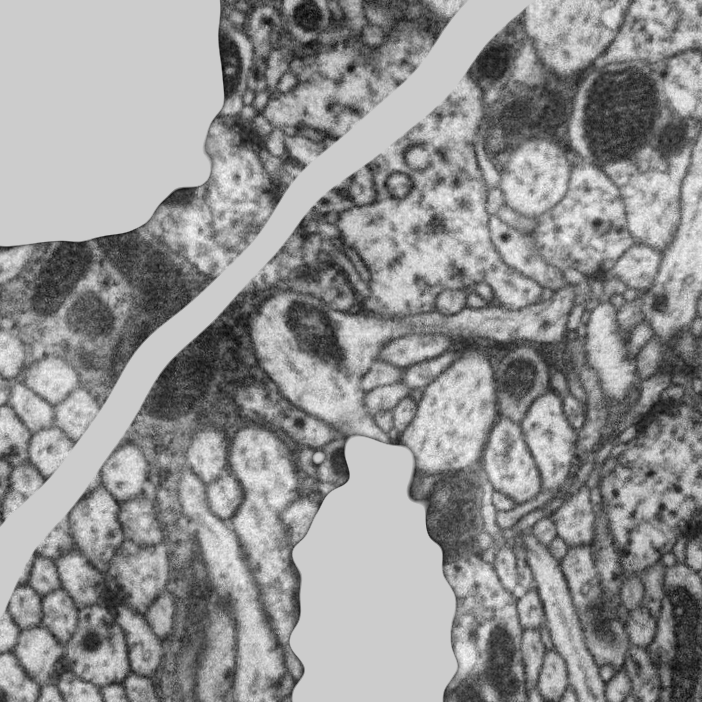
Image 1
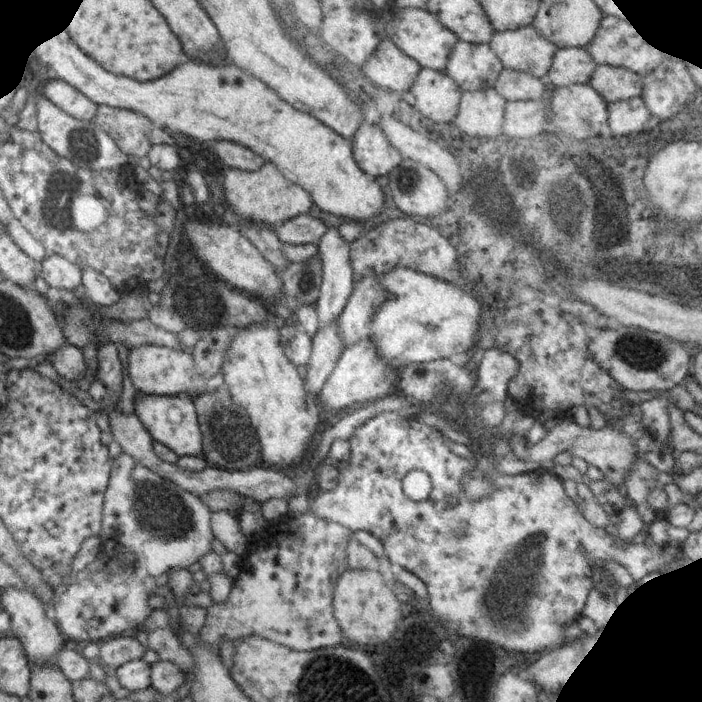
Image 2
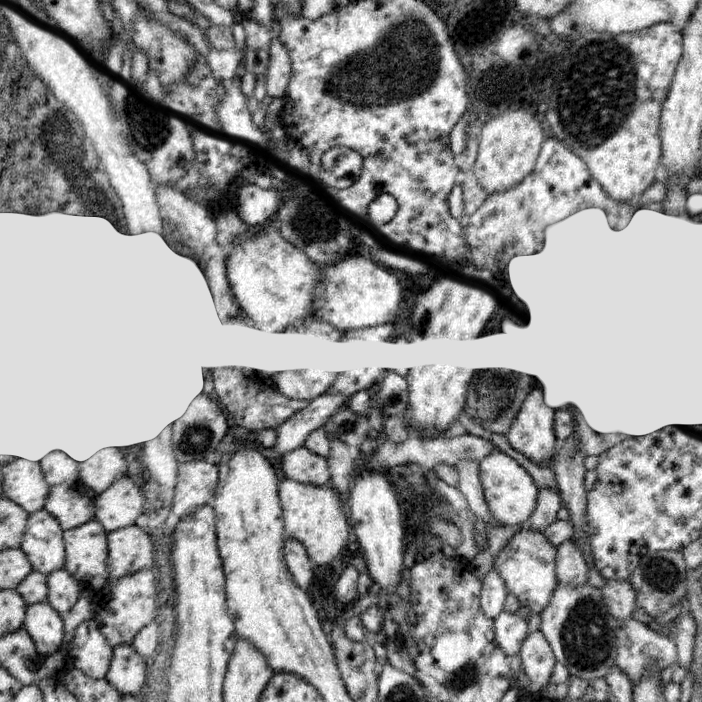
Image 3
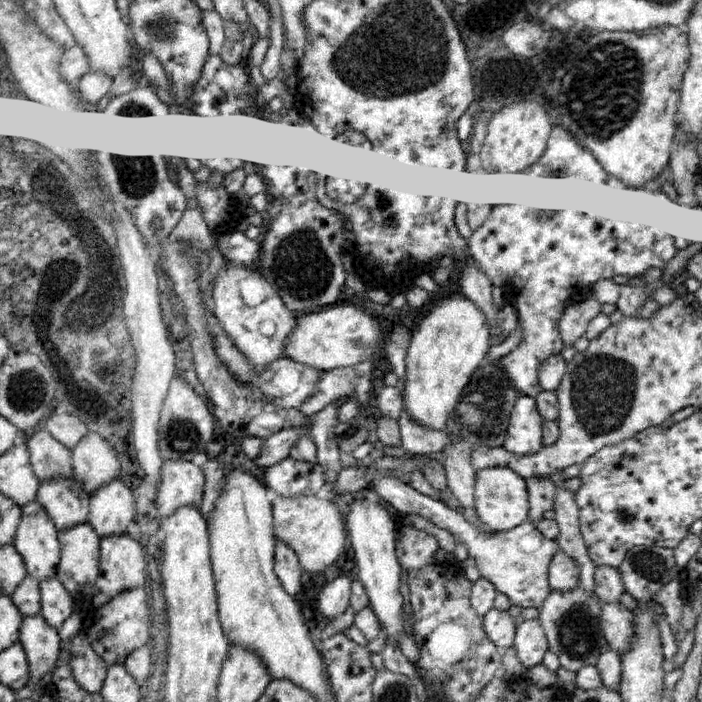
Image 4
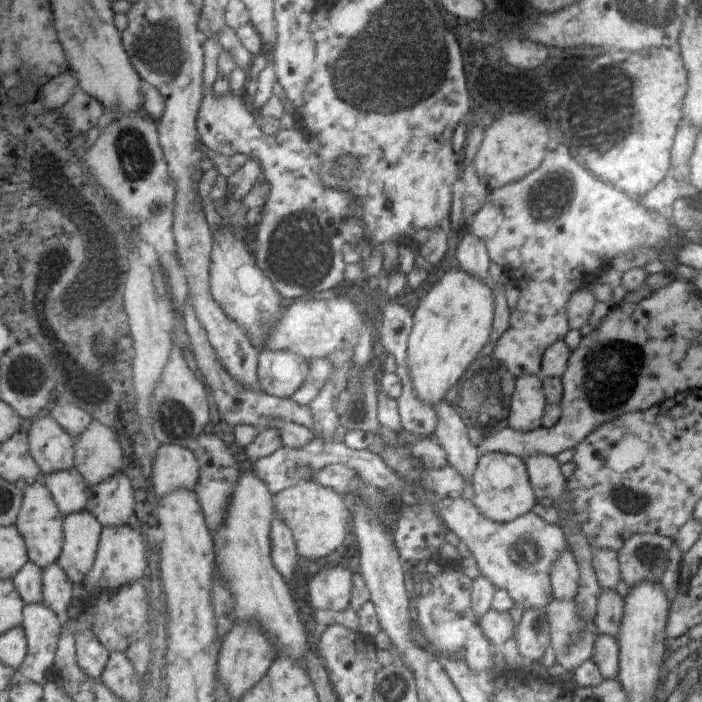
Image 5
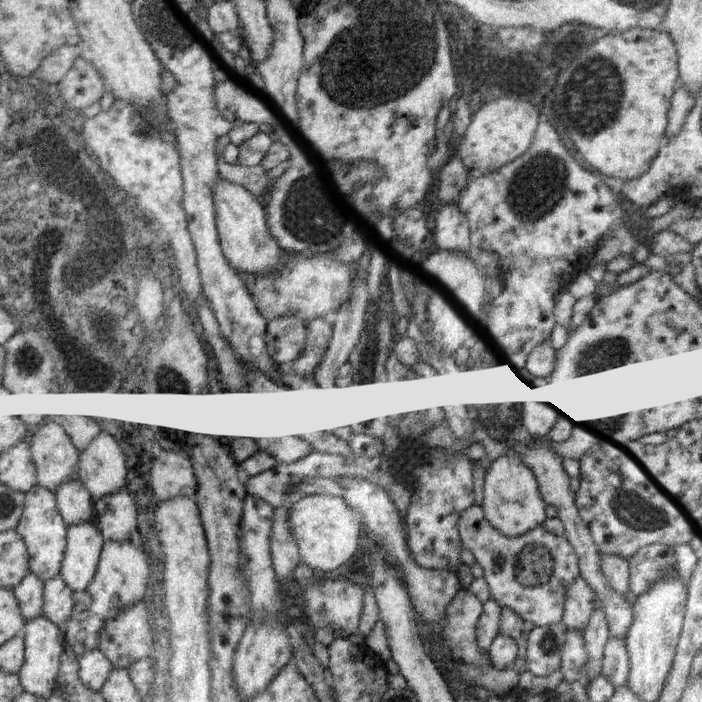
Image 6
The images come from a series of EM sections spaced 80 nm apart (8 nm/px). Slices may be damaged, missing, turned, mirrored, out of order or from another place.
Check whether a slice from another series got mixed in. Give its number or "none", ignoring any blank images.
none

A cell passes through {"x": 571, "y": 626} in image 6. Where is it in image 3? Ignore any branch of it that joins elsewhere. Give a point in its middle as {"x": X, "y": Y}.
{"x": 572, "y": 568}

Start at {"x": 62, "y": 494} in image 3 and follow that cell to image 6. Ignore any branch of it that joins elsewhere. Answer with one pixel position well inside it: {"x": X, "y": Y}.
{"x": 74, "y": 500}

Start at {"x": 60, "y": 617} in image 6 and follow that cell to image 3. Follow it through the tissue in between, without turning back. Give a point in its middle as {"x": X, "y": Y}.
{"x": 64, "y": 592}

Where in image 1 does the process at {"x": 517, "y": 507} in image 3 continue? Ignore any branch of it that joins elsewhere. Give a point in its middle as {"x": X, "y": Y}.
{"x": 507, "y": 463}

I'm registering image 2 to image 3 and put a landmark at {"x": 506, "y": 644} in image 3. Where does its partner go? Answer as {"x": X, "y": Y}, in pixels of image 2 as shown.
{"x": 53, "y": 255}

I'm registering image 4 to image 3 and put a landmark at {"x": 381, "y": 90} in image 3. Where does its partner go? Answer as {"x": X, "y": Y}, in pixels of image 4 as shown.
{"x": 389, "y": 76}

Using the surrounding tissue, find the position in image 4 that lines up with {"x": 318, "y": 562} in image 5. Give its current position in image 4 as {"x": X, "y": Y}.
{"x": 316, "y": 573}

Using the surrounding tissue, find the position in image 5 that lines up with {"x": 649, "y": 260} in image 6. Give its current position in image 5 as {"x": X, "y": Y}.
{"x": 663, "y": 267}

